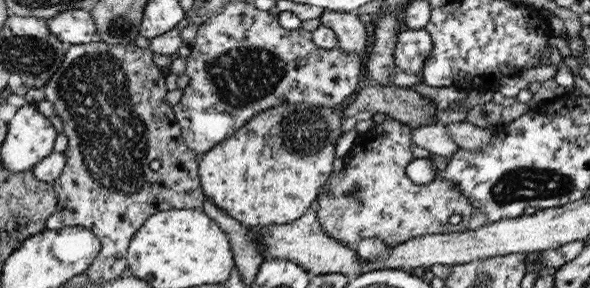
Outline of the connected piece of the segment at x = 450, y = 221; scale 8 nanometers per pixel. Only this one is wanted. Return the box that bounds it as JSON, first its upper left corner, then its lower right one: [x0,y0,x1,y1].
[318,117,472,249]

